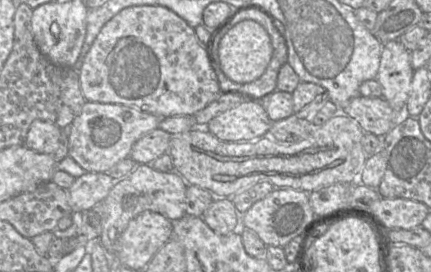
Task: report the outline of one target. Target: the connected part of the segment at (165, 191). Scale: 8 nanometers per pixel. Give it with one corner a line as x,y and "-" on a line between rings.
138,164
133,171
118,180
103,200
105,222
99,241
108,253
115,252
116,242
132,218
144,211
157,212
171,221
177,221
185,213
185,194
188,185
176,171
161,172
149,164

